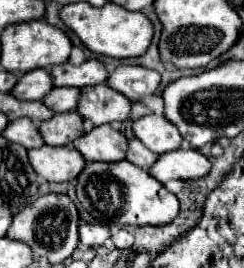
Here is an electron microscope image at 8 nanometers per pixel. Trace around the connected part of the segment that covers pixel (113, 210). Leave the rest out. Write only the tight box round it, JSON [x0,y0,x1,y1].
[76,161,178,225]

